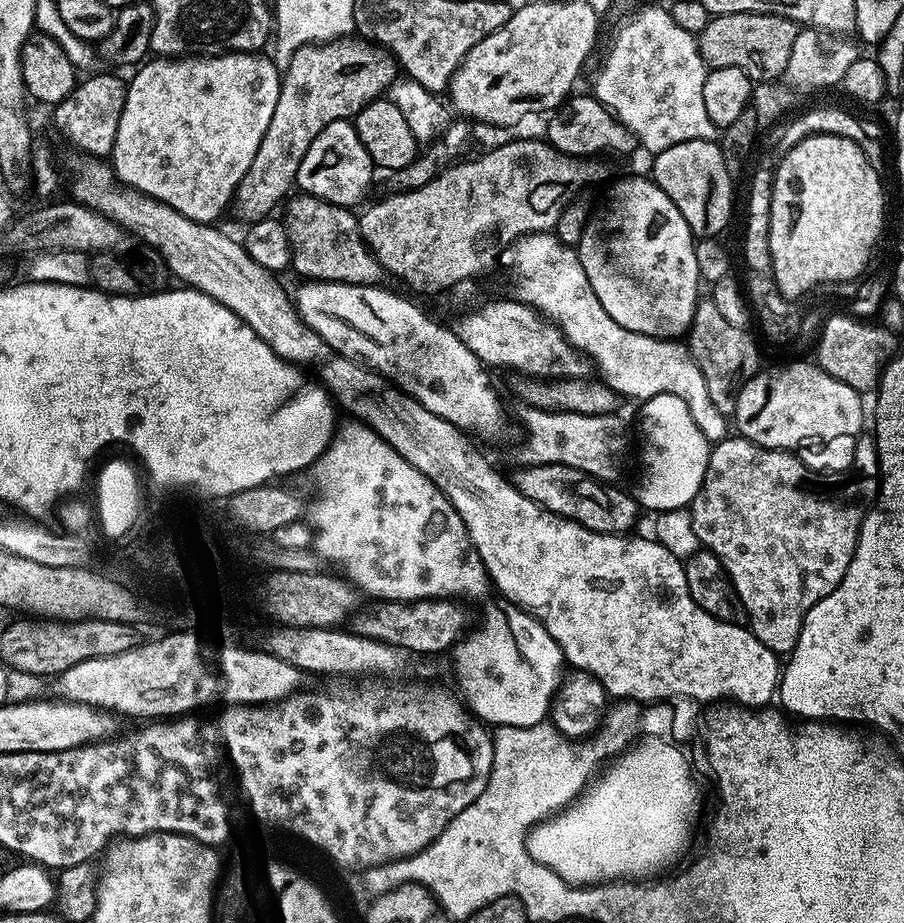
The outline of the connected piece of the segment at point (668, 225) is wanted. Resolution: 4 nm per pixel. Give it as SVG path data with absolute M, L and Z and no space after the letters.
M632 176L629 180L618 180L607 189L604 205L595 209L582 234L578 245L582 270L586 270L586 278L590 278L590 286L594 286L594 294L598 294L598 302L602 302L602 310L606 310L618 326L626 326L626 330L659 340L683 337L692 325L696 301L702 289L690 226L686 226L686 218L678 214L678 206L674 206L674 202L670 202L650 178L644 177L643 180L640 176Z

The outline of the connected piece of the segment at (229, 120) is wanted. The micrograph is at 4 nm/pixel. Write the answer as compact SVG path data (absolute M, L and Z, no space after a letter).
M225 52L223 56L194 56L183 58L152 58L141 63L132 73L132 81L127 81L126 102L122 110L122 118L118 118L118 134L114 138L114 146L110 153L112 171L121 184L137 188L150 198L158 198L166 206L178 210L178 214L186 214L199 224L212 224L225 211L229 211L232 197L236 195L238 182L250 170L250 162L254 162L254 154L258 154L258 146L262 146L262 138L266 134L266 126L270 126L270 118L274 118L274 106L278 106L280 93L281 69L275 59L267 60L264 54L255 52Z

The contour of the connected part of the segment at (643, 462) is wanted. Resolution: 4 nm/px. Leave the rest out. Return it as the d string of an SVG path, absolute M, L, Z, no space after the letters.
M658 394L654 398L643 401L640 408L640 477L636 480L634 495L641 509L649 508L652 514L659 514L675 508L688 508L698 490L704 486L704 475L708 469L708 453L710 441L698 430L694 418L690 418L690 410L682 398L674 398L674 394Z

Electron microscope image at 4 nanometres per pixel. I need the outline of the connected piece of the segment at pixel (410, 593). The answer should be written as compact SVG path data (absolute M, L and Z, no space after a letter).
M351 423L337 427L328 449L310 469L312 505L309 508L307 505L306 516L309 516L314 549L320 560L337 564L339 571L361 593L369 592L377 601L482 599L488 588L490 592L488 572L444 489L434 486L422 470L410 466L373 428Z

